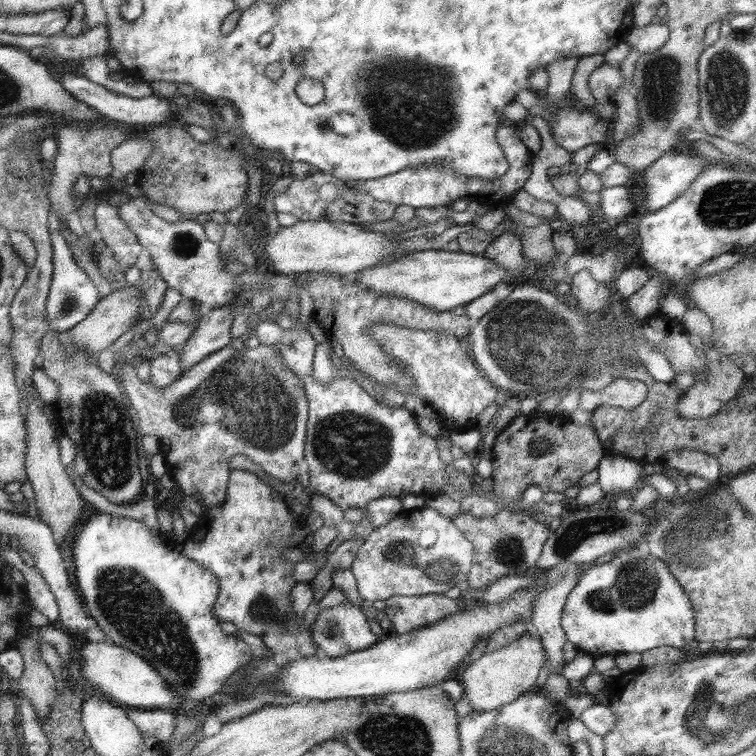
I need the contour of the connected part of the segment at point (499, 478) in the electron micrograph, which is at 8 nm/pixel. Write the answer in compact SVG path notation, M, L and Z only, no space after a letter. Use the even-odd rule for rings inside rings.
M534 410L529 414L517 414L513 420L498 432L490 448L490 464L492 473L489 475L492 484L492 498L516 500L521 498L528 486L536 486L541 492L562 493L569 486L577 484L584 475L594 470L605 457L604 450L599 446L593 430L589 426L576 426L559 414L550 414Z

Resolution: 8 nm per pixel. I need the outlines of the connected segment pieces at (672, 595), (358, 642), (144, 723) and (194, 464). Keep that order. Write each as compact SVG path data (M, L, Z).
M633 548L583 571L583 575L579 576L566 596L560 627L566 641L571 642L578 653L592 658L602 654L642 653L658 646L679 649L694 639L694 610L690 598L669 572L667 565L649 553L644 554Z
M346 601L341 606L323 608L319 611L314 623L311 624L312 641L318 646L320 655L330 659L369 648L379 638L371 632L367 621L360 604L356 606Z
M131 709L126 714L139 732L151 735L160 743L170 740L176 721L170 710Z
M239 343L230 344L186 368L175 382L165 388L155 388L150 382L143 383L137 379L136 366L125 363L126 359L123 359L120 385L129 412L137 418L137 430L142 437L157 438L159 454L165 461L175 489L201 500L203 515L205 510L223 502L228 461L232 456L245 456L267 476L283 482L294 479L302 468L308 404L300 377L282 363L281 357L275 355L273 345L253 343L245 347Z

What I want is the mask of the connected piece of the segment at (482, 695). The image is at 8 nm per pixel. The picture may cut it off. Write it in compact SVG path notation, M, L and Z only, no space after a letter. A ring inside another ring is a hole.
M522 632L519 638L493 652L484 652L469 663L457 681L463 687L463 697L470 702L473 711L488 711L513 702L529 686L533 686L545 660L544 648L538 638Z

